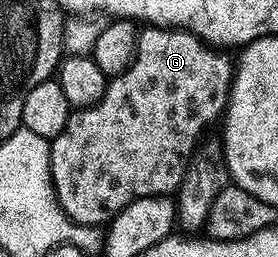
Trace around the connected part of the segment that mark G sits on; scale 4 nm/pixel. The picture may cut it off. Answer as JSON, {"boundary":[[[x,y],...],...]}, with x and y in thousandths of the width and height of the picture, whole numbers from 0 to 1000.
{"boundary":[[[518,105],[500,117],[489,210],[460,268],[392,311],[349,409],[248,436],[237,494],[223,494],[212,525],[183,537],[187,728],[252,856],[277,875],[360,883],[399,864],[468,790],[518,767],[619,759],[644,739],[694,638],[691,591],[734,498],[777,467],[781,482],[809,451],[820,416],[842,237],[806,206],[817,202],[655,113]]]}

